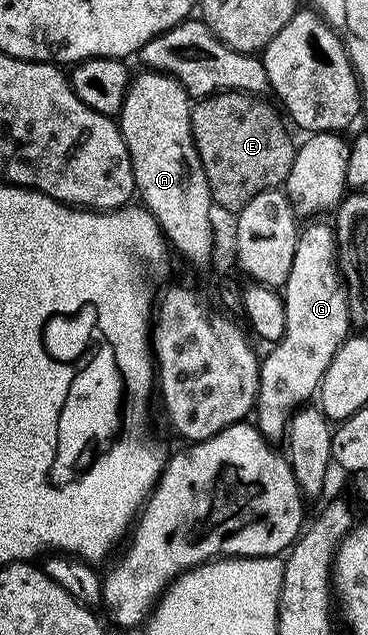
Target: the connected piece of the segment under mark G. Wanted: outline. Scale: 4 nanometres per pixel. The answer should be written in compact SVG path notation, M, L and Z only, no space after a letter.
M320 219L299 230L294 251L294 263L290 267L290 275L282 286L284 310L286 311L286 327L280 340L271 346L268 354L263 354L260 362L260 390L256 396L254 424L262 436L270 443L283 438L288 432L288 420L293 413L305 403L313 400L319 390L320 380L326 375L326 367L330 367L330 359L338 351L338 347L350 335L348 320L348 290L338 272L336 263L336 235L331 224L323 225Z

